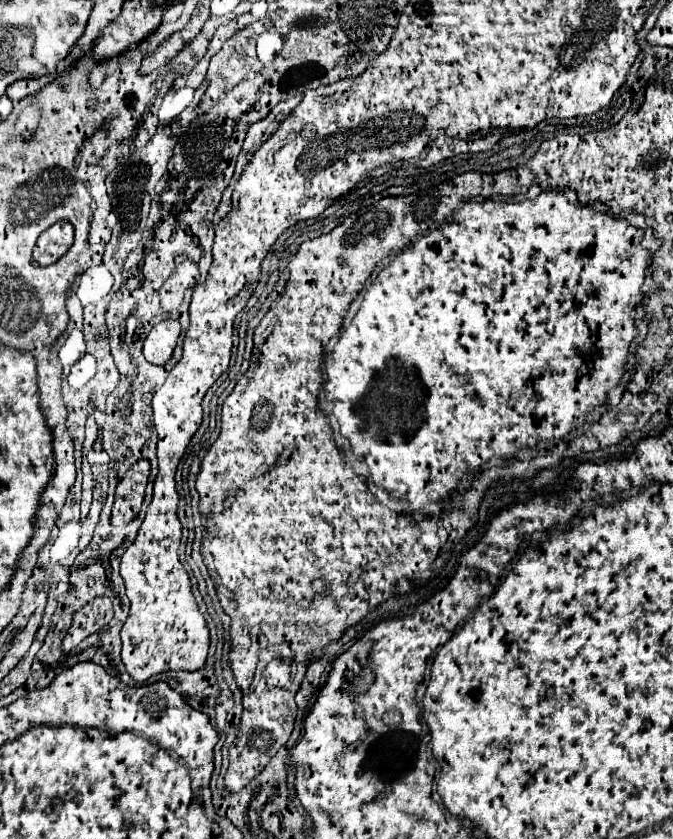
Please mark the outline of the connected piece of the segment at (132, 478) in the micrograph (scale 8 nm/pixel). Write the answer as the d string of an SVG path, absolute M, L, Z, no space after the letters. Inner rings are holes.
M140 459L120 479L116 487L116 501L112 507L112 525L124 527L140 513L140 505L144 501L144 489L148 483L148 473L150 473L150 463L146 459Z

